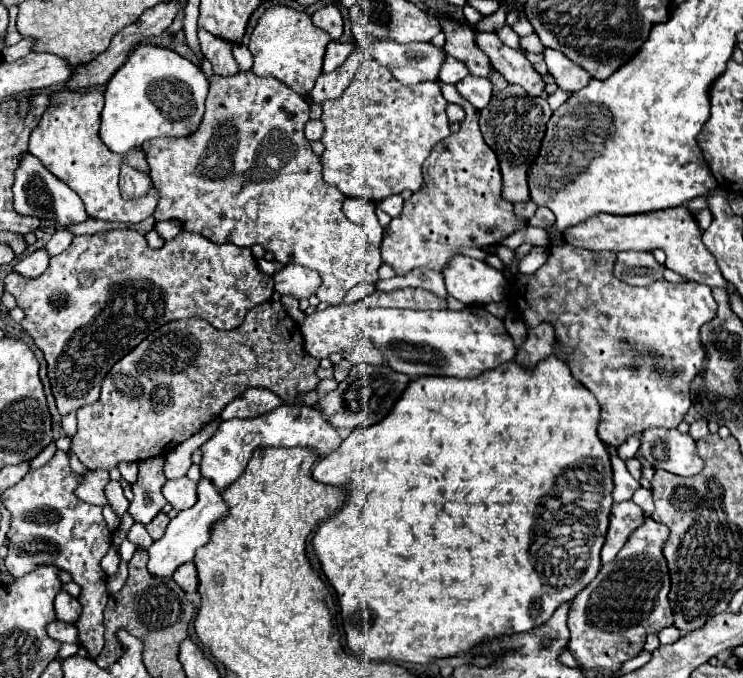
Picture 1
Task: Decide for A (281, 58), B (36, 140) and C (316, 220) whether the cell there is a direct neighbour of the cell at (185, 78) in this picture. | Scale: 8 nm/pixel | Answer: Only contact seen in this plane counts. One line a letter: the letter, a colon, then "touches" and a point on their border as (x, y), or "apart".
A: apart
B: touches (99, 130)
C: touches (185, 135)

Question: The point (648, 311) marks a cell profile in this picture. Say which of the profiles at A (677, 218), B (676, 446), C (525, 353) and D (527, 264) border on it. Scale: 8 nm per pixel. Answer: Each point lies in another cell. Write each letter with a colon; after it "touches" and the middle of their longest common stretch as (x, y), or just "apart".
A: touches (588, 248)
B: touches (660, 427)
C: touches (544, 322)
D: touches (540, 266)

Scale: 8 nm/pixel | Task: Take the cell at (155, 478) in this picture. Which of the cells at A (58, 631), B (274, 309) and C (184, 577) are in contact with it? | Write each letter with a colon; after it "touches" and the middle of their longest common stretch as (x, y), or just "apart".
A: apart
B: touches (151, 457)
C: apart

